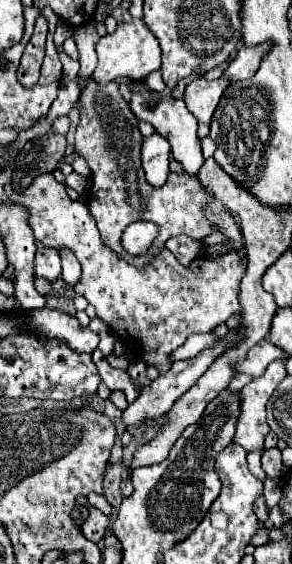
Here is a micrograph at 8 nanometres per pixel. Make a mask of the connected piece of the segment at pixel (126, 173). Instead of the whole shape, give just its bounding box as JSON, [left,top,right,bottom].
[76,82,214,266]

